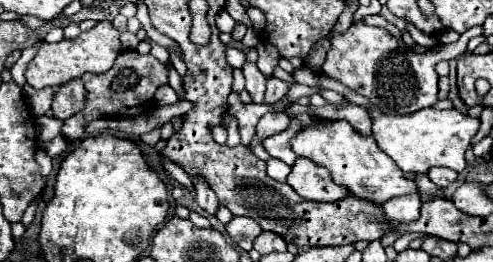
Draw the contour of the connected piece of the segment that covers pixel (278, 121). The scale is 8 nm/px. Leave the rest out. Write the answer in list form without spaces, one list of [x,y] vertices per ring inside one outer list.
[[[268,112],[260,118],[260,122],[256,124],[256,134],[250,142],[250,150],[260,158],[260,160],[268,160],[270,154],[262,148],[262,140],[272,136],[272,134],[278,134],[282,130],[286,130],[290,126],[290,116],[284,114],[284,112]]]

